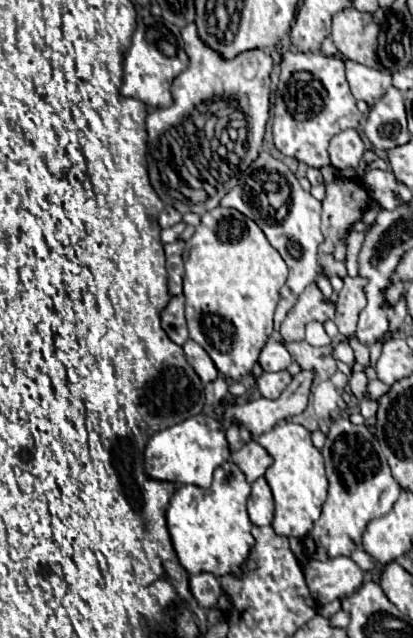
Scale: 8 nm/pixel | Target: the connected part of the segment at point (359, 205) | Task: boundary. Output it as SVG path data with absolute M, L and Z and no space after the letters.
M335 179L333 183L327 185L327 197L323 201L323 225L321 225L325 241L319 247L319 263L321 263L323 273L327 277L331 277L331 275L345 277L347 275L345 261L335 261L333 259L333 249L335 249L337 241L341 239L341 235L347 233L347 227L363 217L367 205L369 205L369 193L367 193L365 185L361 181L357 181L357 179Z

